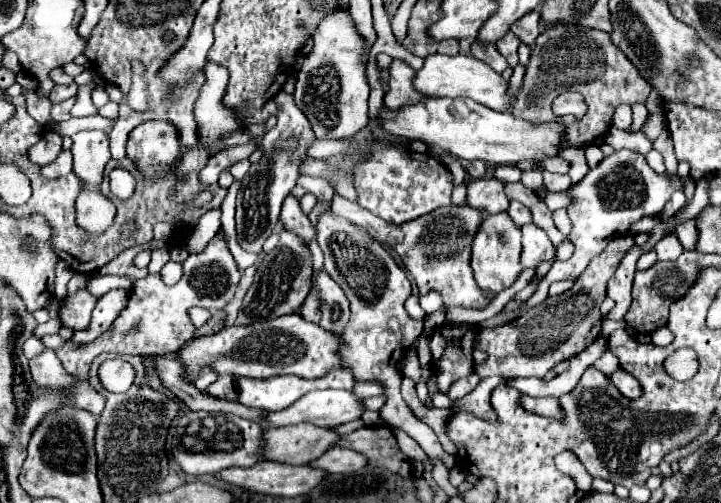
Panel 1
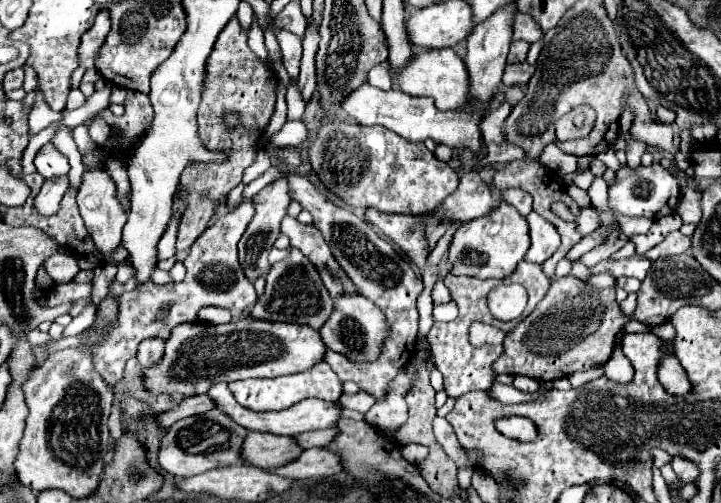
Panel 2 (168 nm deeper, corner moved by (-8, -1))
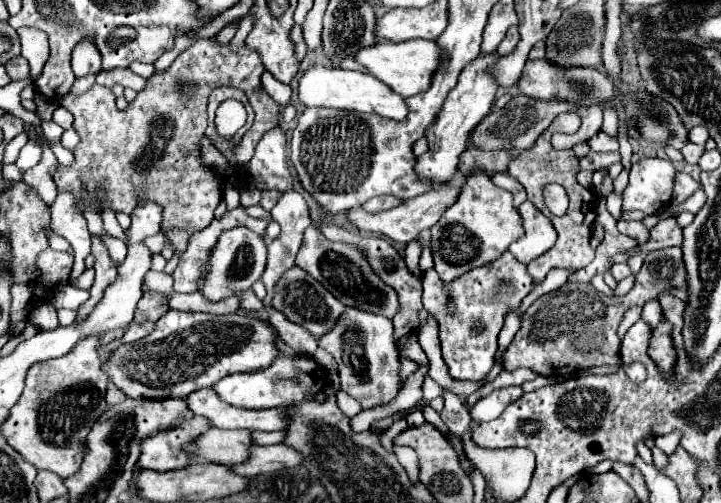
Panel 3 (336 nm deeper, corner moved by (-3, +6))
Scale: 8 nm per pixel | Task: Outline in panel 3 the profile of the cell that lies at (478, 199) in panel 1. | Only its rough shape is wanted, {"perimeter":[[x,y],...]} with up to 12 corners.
{"perimeter":[[461,179],[381,213],[349,211],[365,233],[409,243],[455,203]]}

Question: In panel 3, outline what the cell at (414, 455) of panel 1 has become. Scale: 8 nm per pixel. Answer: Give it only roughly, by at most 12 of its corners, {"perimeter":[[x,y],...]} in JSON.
{"perimeter":[[395,447],[411,481],[419,481],[419,464],[411,447]]}

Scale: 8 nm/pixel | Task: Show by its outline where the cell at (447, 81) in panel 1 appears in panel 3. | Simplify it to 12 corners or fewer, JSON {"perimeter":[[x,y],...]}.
{"perimeter":[[375,41],[353,57],[401,97],[427,91],[435,41]]}

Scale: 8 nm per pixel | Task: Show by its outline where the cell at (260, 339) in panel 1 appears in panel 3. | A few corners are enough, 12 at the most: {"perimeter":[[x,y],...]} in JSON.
{"perimeter":[[169,309],[103,363],[133,399],[271,365],[275,329]]}

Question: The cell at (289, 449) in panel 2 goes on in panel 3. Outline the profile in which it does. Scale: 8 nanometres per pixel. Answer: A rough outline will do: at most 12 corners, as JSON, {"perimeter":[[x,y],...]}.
{"perimeter":[[209,429],[183,449],[207,463],[247,459],[251,433]]}

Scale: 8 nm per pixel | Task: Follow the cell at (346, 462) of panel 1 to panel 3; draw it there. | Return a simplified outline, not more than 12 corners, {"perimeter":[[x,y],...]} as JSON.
{"perimeter":[[283,443],[251,445],[231,471],[243,477],[291,469],[303,457]]}

